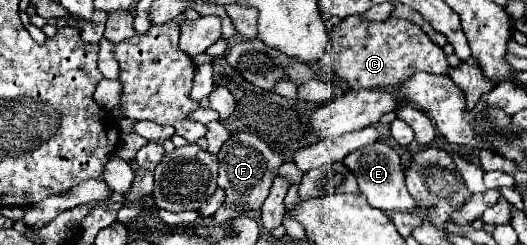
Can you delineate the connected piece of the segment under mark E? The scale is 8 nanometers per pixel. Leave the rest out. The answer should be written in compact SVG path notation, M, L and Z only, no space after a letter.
M378 141L368 147L362 147L358 151L352 151L344 165L356 175L360 193L366 195L368 203L380 211L400 211L400 213L412 213L416 209L416 201L410 197L404 185L404 171L400 167L400 155L388 147L386 143Z

